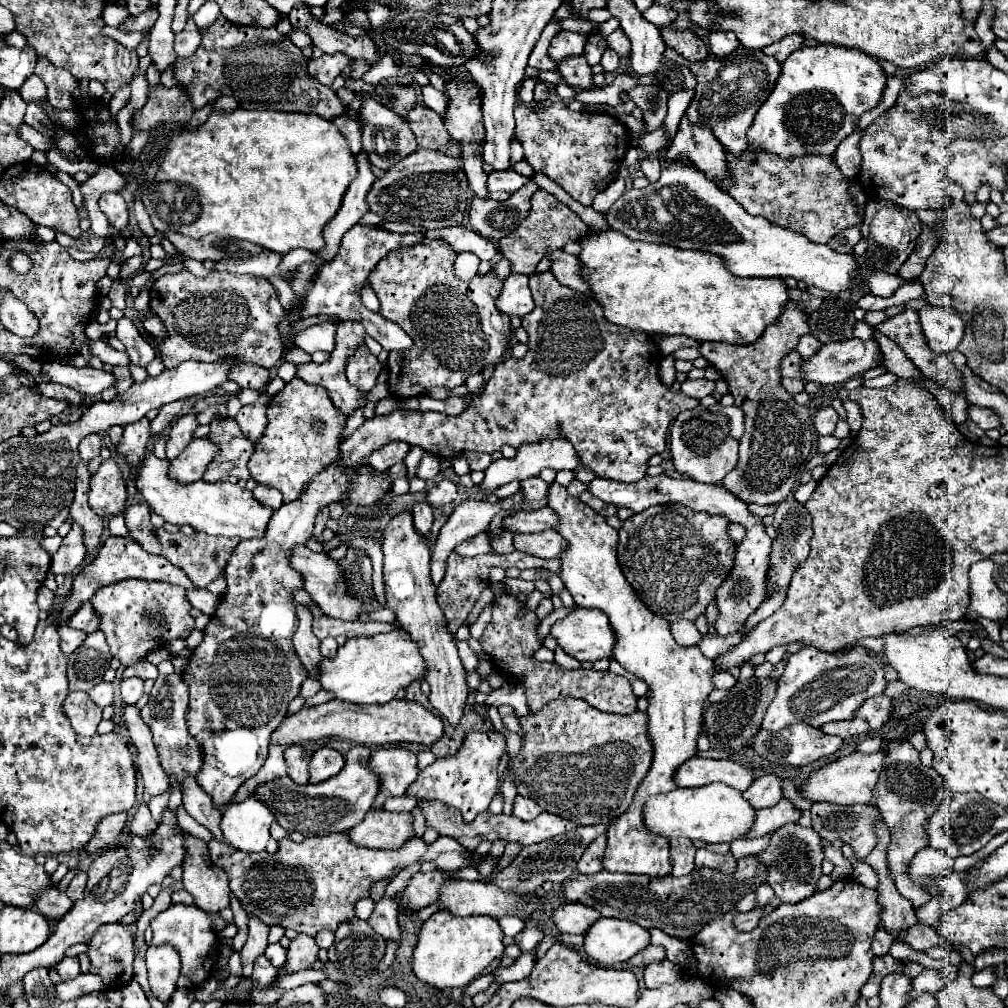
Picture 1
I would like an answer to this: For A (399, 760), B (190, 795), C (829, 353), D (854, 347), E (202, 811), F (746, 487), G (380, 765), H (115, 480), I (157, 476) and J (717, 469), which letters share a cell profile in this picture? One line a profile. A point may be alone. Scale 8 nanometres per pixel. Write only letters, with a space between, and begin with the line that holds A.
A G
B E
C D
F
H
I
J

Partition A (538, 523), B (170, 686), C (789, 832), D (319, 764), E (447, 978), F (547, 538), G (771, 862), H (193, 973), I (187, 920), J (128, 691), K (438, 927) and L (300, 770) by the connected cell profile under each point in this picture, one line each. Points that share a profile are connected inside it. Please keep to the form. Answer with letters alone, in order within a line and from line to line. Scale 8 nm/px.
A
B
C G
D
E K
F
H I
J
L

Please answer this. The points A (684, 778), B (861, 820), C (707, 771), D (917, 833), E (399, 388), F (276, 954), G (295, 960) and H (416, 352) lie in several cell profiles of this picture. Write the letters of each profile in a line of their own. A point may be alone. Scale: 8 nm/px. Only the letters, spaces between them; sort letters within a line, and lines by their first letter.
A C
B
D
E H
F
G

